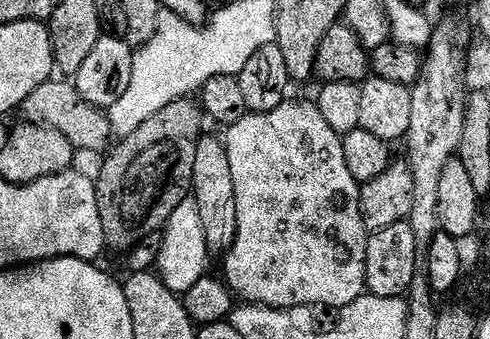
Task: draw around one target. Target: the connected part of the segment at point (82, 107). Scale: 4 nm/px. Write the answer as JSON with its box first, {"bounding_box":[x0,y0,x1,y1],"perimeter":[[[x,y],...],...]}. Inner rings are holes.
{"bounding_box":[20,79,114,154],"perimeter":[[[53,79],[42,83],[42,87],[38,87],[37,91],[27,97],[20,108],[21,115],[24,115],[23,120],[27,124],[42,125],[45,129],[53,129],[66,135],[73,150],[85,149],[88,153],[103,154],[109,148],[108,140],[113,140],[114,137],[107,112],[83,101],[71,80],[60,80],[64,81]]]}

